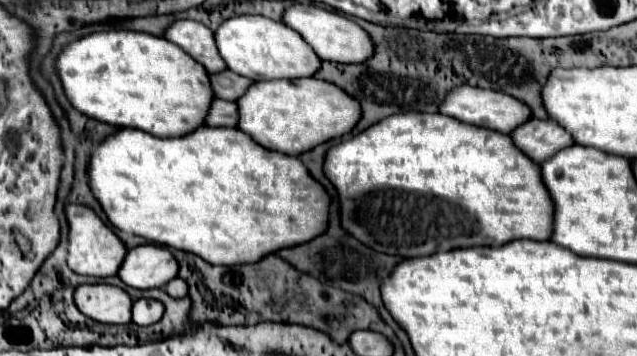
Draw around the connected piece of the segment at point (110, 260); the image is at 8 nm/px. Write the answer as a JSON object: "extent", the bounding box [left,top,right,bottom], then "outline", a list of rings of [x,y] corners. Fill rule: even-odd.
{"extent":[65,205,127,277],"outline":[[[67,205],[65,217],[69,223],[69,239],[67,239],[67,265],[77,275],[89,277],[111,277],[119,269],[123,255],[127,253],[125,245],[119,237],[85,205]]]}

